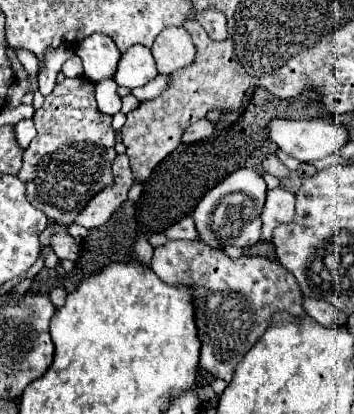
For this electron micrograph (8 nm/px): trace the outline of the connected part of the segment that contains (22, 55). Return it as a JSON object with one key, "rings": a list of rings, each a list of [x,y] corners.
{"rings":[[[19,48],[19,50],[17,50],[17,56],[19,56],[19,60],[21,60],[23,68],[27,70],[27,76],[29,78],[35,78],[37,76],[37,72],[39,72],[39,58],[37,58],[37,54],[35,54],[35,52],[31,52],[31,50]]]}

